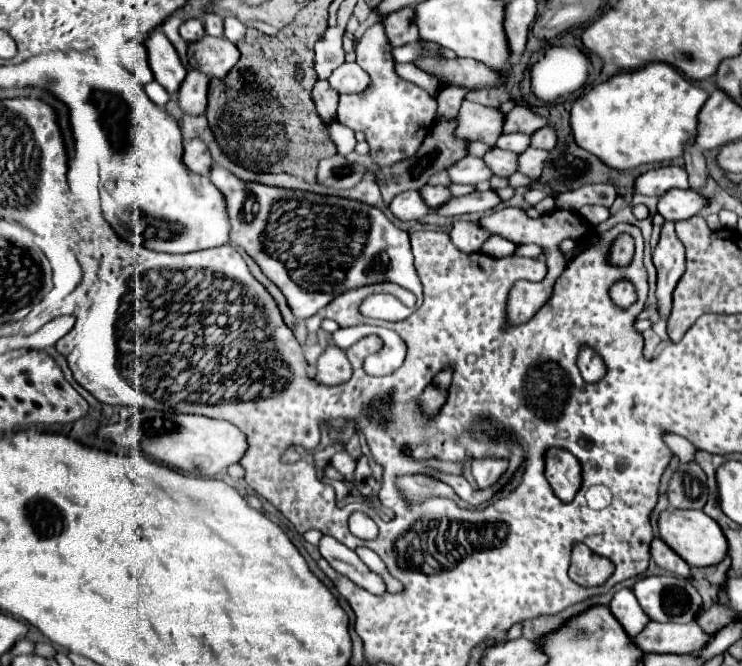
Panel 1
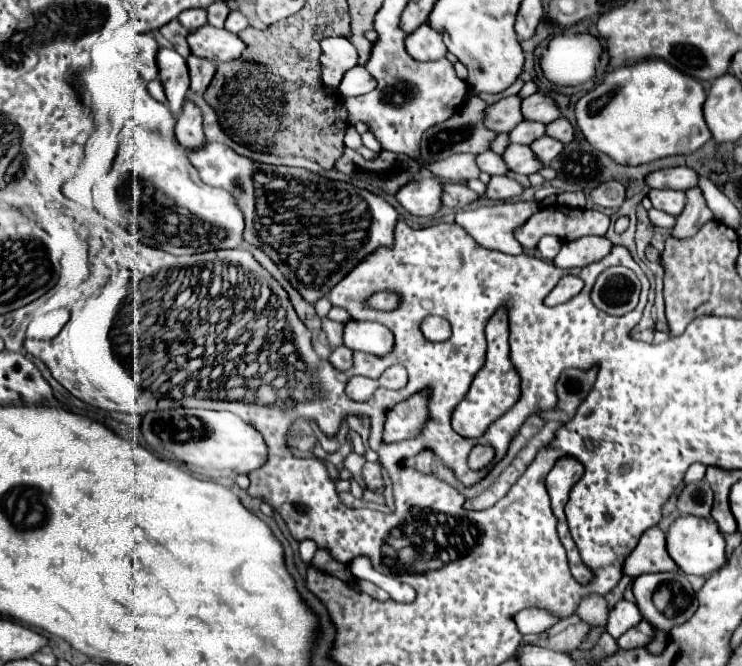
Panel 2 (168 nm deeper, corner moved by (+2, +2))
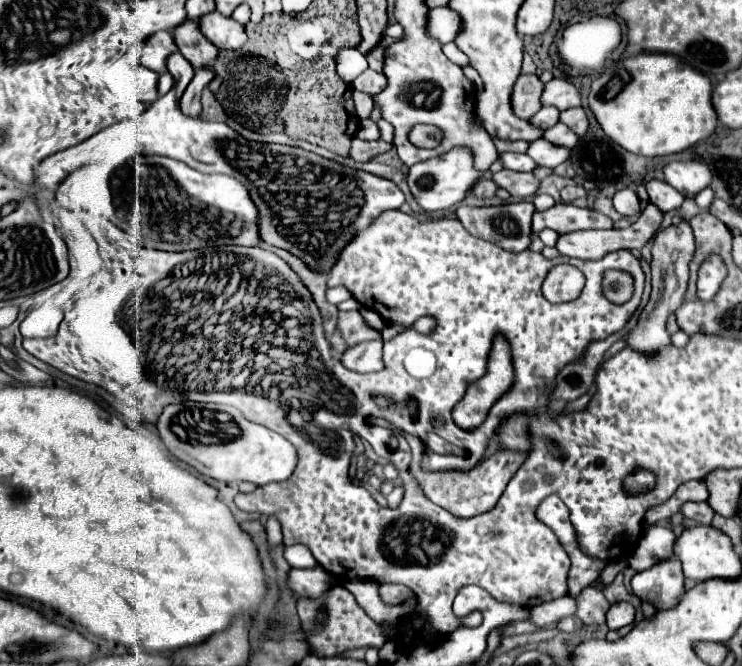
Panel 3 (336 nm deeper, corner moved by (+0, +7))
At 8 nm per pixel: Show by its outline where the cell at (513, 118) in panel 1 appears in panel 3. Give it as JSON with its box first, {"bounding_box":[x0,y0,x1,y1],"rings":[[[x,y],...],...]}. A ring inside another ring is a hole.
{"bounding_box":[541,78,581,110],"rings":[[[553,78],[551,82],[545,84],[545,90],[541,94],[541,104],[567,110],[567,108],[577,108],[581,104],[581,98],[577,88],[569,80]]]}

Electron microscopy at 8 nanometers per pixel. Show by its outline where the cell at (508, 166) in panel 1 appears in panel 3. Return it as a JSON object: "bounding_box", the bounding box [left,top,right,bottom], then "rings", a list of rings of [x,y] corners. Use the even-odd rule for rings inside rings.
{"bounding_box":[527,138,571,168],"rings":[[[539,138],[539,140],[529,142],[529,148],[527,148],[527,156],[537,166],[547,166],[547,168],[553,168],[553,166],[565,162],[569,158],[569,154],[571,154],[571,150],[559,148],[555,144],[547,142],[545,138]]]}

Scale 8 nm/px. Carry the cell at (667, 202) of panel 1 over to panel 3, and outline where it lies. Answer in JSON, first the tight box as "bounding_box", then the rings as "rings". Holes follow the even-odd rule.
{"bounding_box":[645,180,685,212],"rings":[[[651,180],[645,184],[647,186],[647,192],[649,192],[649,200],[659,206],[663,212],[671,212],[671,210],[677,210],[681,208],[685,196],[679,194],[675,188],[667,186],[667,182],[661,182],[661,180]]]}

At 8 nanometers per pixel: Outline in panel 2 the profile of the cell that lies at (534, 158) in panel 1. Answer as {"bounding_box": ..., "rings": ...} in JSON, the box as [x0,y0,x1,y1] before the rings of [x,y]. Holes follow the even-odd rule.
{"bounding_box":[533,135,563,165],"rings":[[[543,135],[543,137],[539,137],[533,145],[533,151],[537,153],[537,157],[545,163],[545,165],[549,165],[561,151],[563,151],[563,143],[561,141],[557,141],[557,139],[553,139],[553,137],[549,137],[549,135]]]}

